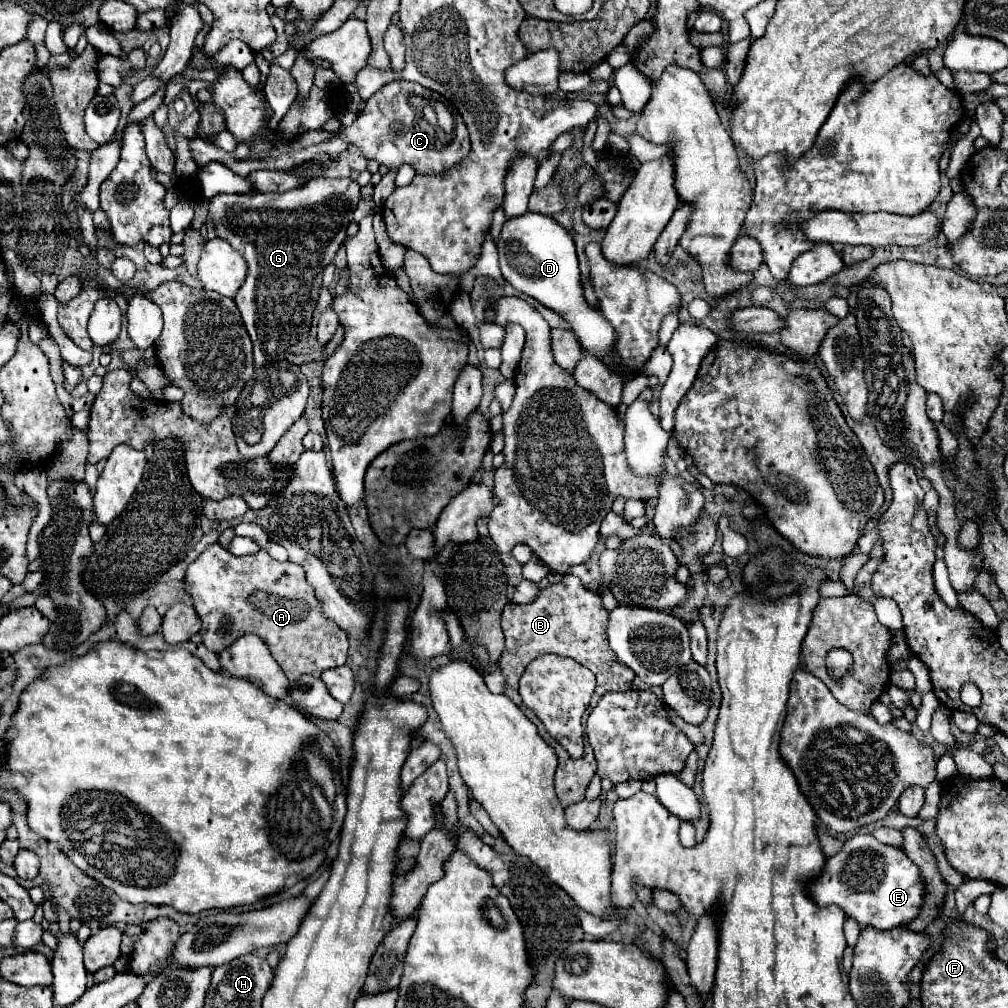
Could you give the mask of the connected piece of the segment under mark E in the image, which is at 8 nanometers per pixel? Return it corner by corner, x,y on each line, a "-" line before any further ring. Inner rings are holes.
856,834
844,842
842,850
826,860
824,874
810,886
810,896
818,906
838,904
846,916
860,922
860,928
874,926
890,930
910,922
924,896
924,882
916,864
896,846
884,846
872,834

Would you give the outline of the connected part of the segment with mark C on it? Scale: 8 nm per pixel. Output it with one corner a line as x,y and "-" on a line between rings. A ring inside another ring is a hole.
406,80
388,82
376,94
372,94
370,100
366,100
364,110
358,114
354,124
344,126
338,132
310,130
308,134
304,134
304,138
300,138
300,142
296,142
296,146
288,146
288,150
276,150
276,154
272,154
272,158
248,158
246,156
244,160
236,160
234,154
228,154
222,148
216,148
214,144
202,140
202,138
190,138
188,146
190,146
192,160
198,166
202,166
204,162
216,160
216,162
226,164
238,176
248,176
250,172
260,170
260,168
290,170
290,166
296,166
296,162
306,162
320,154
338,156
340,152
348,152
350,146
354,146
362,152
364,158
376,160
380,166
388,166
388,174
376,184
376,190
374,190
376,210
380,210
380,206
384,204
382,194
388,196
394,190
394,178
402,164
410,164
416,170
416,174
440,176
440,174
452,170
464,158
468,158
468,154
472,150
470,134
468,134
468,128
466,128
460,112
452,104
448,104
448,100
444,96
422,88
420,84
406,82
-
412,96
416,96
416,98
412,98
-
434,102
444,102
448,106
448,110
452,112
452,116
456,120
456,128
452,134
446,134
436,124
434,110
432,110

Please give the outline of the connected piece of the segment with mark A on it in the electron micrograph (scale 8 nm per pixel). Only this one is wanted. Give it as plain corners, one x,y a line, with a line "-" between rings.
212,544
186,568
184,582
186,592
192,598
194,610
200,614
200,636
208,650
218,654
220,650
230,646
238,636
258,634
268,644
272,656
276,658
290,682
294,682
302,674
312,674
320,678
324,670
346,664
348,636
336,624
328,622
324,614
320,614
320,602
316,602
316,596
312,594
312,588
306,584
300,566
294,566
288,560
276,562
268,556
266,550
260,550
250,556
234,556
220,544

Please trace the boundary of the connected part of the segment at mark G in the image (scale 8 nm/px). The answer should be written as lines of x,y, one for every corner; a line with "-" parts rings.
312,178
308,180
304,186
300,188
294,188
294,190
288,190
288,192
282,192
282,194
216,194
208,200
208,218
214,222
214,232
218,238
224,238
230,242
230,246
234,250
240,252
240,256
246,260
248,264
248,274
246,274
246,280
244,284
240,286
240,290
236,292
234,296
234,302
242,314
242,320
244,320
244,326
252,338
252,344
254,344
254,366
260,368
260,366
266,366
268,362
272,360
282,360
286,358
288,354
292,352
300,352
308,346
308,338
310,338
310,324
312,324
312,314
314,314
314,308
316,308
316,302
318,302
318,292
320,292
320,286
322,286
322,274
326,270
326,266
334,260
338,248
344,244
346,240
346,226
352,222
352,214
356,210
360,202
360,186
350,180
350,178

